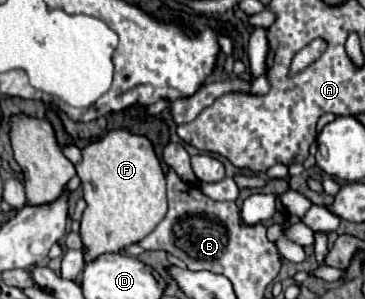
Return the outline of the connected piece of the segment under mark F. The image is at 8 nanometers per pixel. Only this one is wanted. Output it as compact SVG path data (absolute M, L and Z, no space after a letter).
M114 129L98 141L88 143L82 149L82 163L76 165L76 173L82 179L84 199L88 203L80 221L86 261L102 253L118 253L122 247L144 239L166 215L166 177L150 139L144 135L134 135L128 129Z

